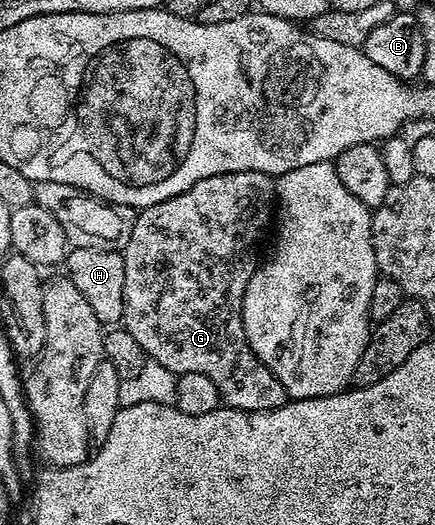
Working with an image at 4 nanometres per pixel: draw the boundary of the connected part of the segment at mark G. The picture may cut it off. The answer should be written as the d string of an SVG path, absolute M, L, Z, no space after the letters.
M247 170L246 172L206 176L202 180L198 180L198 184L186 188L186 192L182 192L170 200L162 200L162 204L143 207L137 213L134 232L130 232L130 240L126 240L122 251L126 264L123 329L128 330L130 336L134 336L134 340L138 340L138 344L142 344L144 353L148 355L151 361L162 364L162 368L166 368L172 374L179 376L186 372L202 372L202 376L207 376L214 383L214 388L218 388L221 403L234 410L277 410L290 401L286 388L278 380L278 376L274 376L274 372L270 372L270 368L266 368L266 364L262 364L262 360L258 360L258 356L250 348L250 344L246 340L244 321L242 320L242 304L244 303L246 284L252 278L252 274L258 265L256 249L260 246L260 237L263 236L268 221L270 221L270 226L273 218L273 175Z

